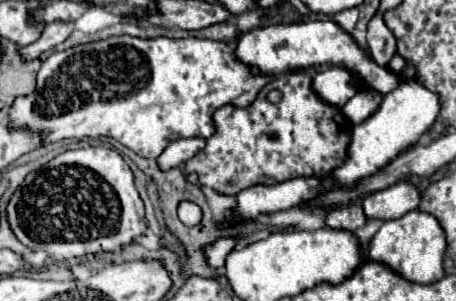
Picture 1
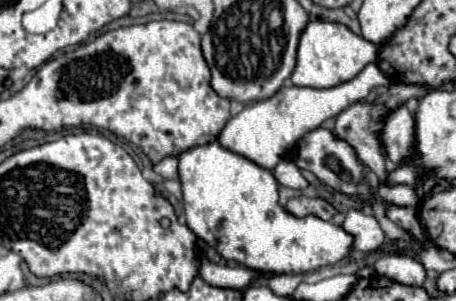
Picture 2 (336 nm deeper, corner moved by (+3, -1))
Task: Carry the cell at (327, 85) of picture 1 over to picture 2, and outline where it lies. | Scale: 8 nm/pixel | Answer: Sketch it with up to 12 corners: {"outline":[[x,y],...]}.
{"outline":[[313,19],[301,33],[297,87],[329,89],[377,59],[379,45]]}

